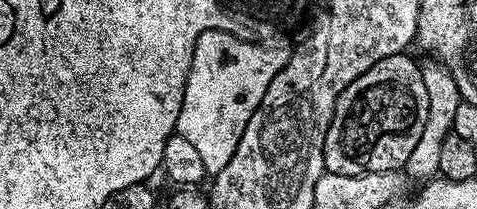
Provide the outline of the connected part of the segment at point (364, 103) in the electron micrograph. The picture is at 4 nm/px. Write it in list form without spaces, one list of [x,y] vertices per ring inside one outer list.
[[[404,52],[391,55],[387,59],[379,59],[379,63],[375,63],[375,67],[363,71],[363,75],[359,75],[359,79],[355,79],[355,83],[348,85],[339,95],[339,99],[335,103],[331,127],[327,127],[327,139],[323,143],[323,159],[325,160],[326,173],[351,175],[352,177],[367,175],[368,173],[391,173],[400,170],[407,163],[407,159],[411,159],[411,151],[415,151],[415,143],[419,143],[419,135],[423,135],[423,123],[427,123],[427,87],[423,87],[420,64],[416,60],[413,62],[409,56],[408,52]]]

